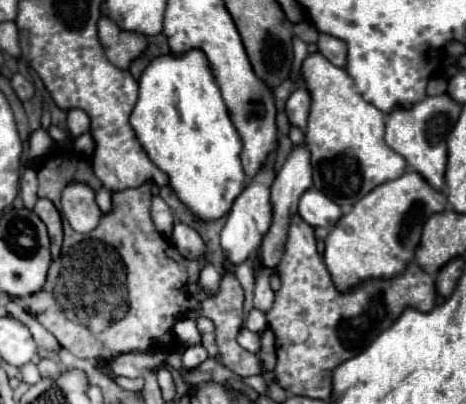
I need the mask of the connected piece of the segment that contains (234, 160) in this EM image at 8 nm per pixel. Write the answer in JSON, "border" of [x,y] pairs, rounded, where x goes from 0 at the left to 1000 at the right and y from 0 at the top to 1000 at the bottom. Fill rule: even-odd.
{"border":[[[414,121],[388,146],[371,136],[337,141],[303,186],[298,200],[298,245],[281,280],[281,314],[290,319],[294,344],[324,389],[324,399],[363,438],[367,468],[380,478],[384,498],[431,547],[466,547],[491,527],[504,488],[526,463],[526,428],[517,413],[517,339],[500,314],[470,215],[448,171],[444,141]]]}

